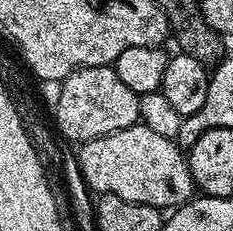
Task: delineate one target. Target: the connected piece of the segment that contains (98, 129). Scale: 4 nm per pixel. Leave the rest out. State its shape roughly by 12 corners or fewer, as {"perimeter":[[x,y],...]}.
{"perimeter":[[114,65],[74,70],[53,126],[74,144],[139,122]]}

